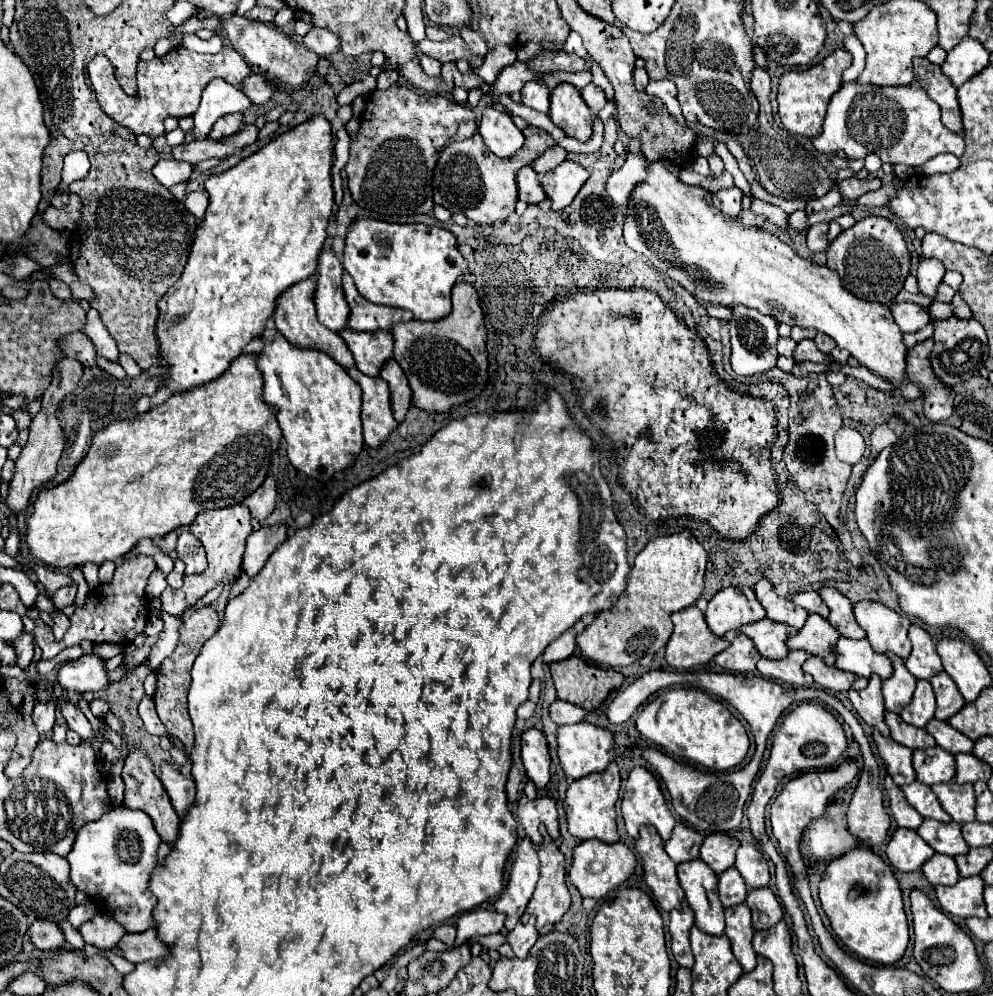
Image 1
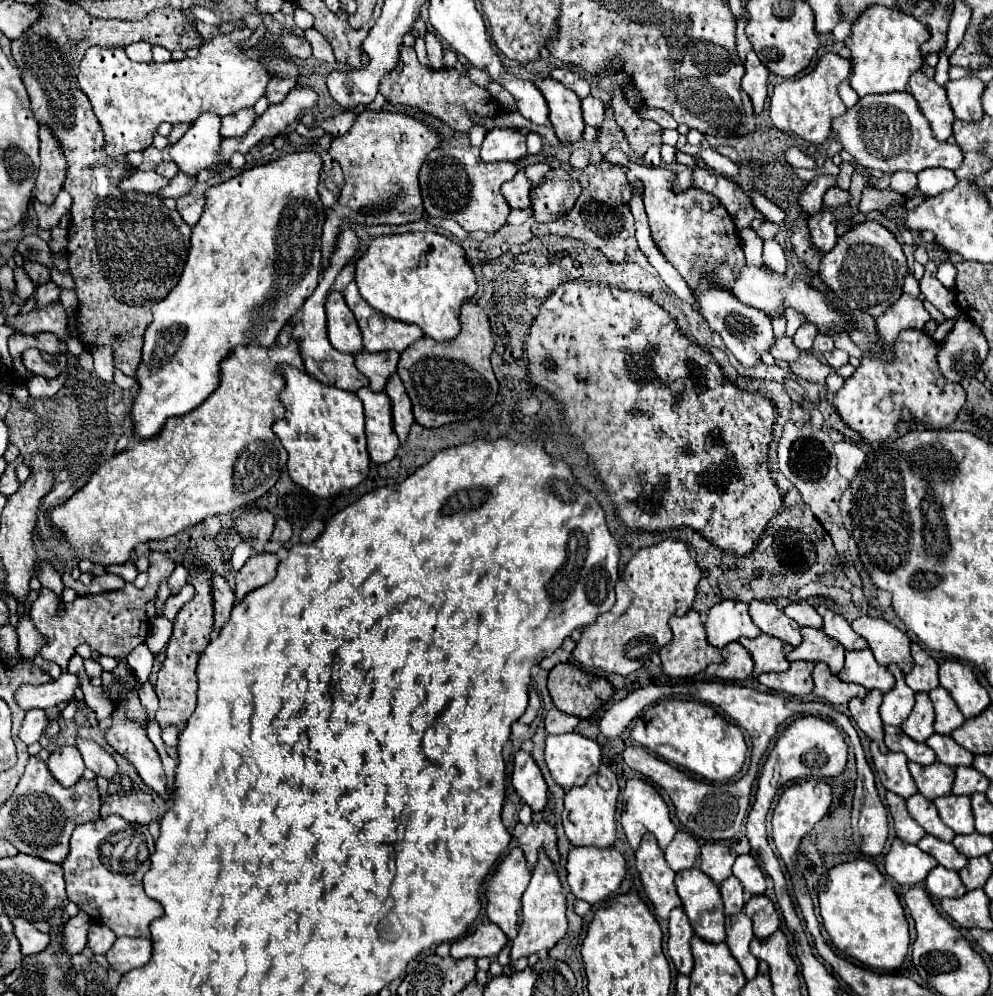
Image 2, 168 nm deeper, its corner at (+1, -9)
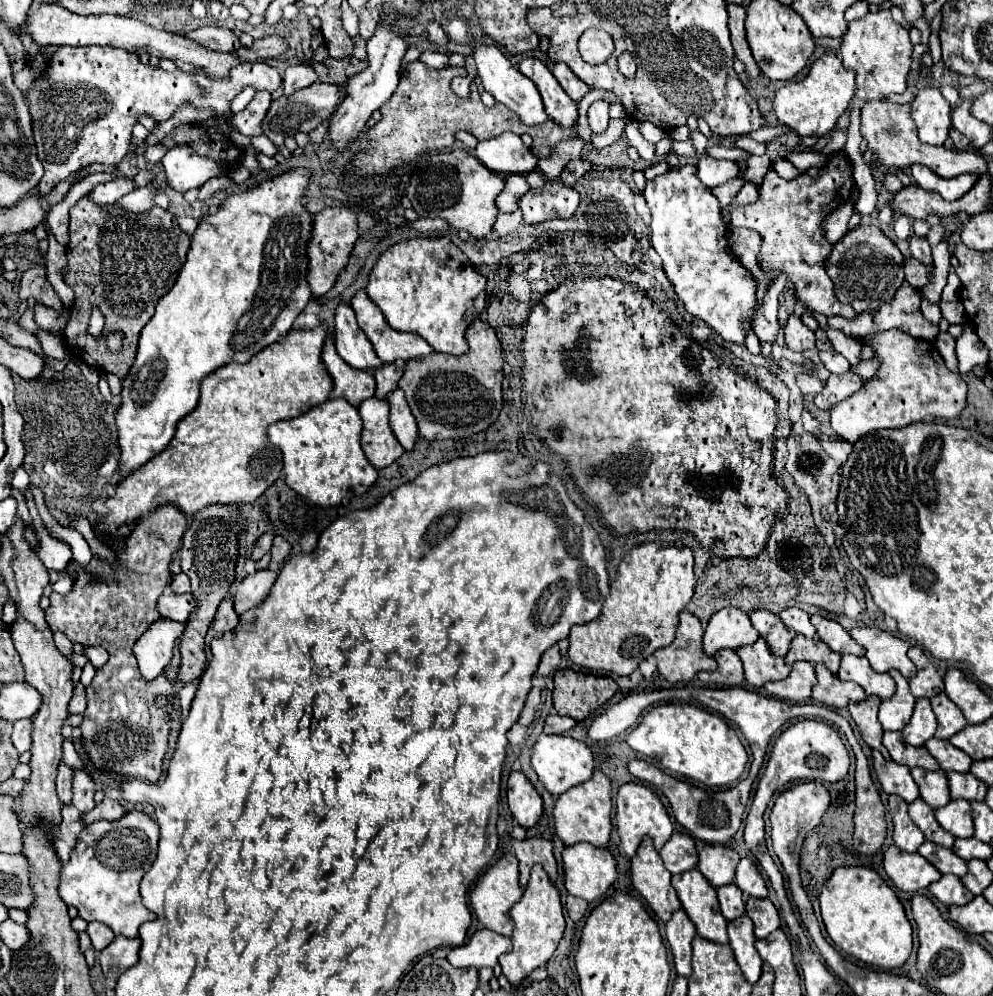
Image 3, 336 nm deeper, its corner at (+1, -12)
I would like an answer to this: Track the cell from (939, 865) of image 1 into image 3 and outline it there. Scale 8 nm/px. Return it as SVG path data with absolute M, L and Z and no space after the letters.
M942 874L942 878L940 880L936 880L936 882L932 882L930 886L928 886L928 890L942 902L942 904L946 904L946 906L952 906L952 904L968 904L972 898L974 898L974 894L970 894L966 888L964 888L964 884L960 882L960 878L958 876L954 876L954 874Z

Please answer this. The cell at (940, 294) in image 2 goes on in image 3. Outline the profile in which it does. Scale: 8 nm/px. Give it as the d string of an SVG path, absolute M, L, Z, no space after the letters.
M910 238L910 252L916 260L920 260L924 266L928 266L928 280L932 280L932 270L934 270L934 262L932 262L932 252L930 252L930 244L926 238Z

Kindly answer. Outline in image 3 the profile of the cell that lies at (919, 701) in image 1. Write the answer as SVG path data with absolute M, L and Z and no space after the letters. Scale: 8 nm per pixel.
M928 698L916 700L914 714L902 730L904 740L912 746L924 746L924 742L930 740L934 736L934 732L936 732L936 716L932 712L930 700Z

